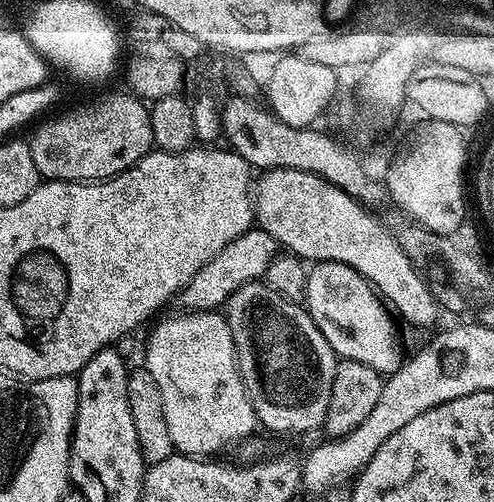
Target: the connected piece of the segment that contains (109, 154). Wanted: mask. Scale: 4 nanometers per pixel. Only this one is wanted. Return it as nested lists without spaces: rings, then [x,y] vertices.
[[[123,90],[78,104],[51,120],[43,119],[34,137],[28,140],[39,177],[101,182],[120,175],[151,151],[154,140],[150,111],[139,97]]]

